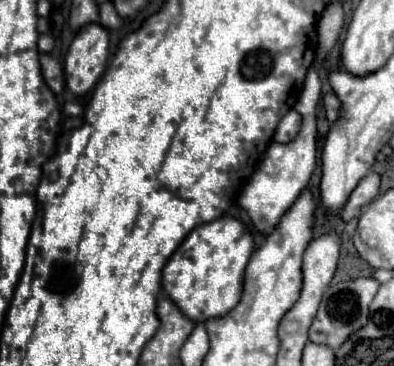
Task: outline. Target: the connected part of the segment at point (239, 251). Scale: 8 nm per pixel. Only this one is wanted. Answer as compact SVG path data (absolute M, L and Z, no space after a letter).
M219 217L211 223L197 225L197 229L193 229L193 233L189 233L189 237L181 243L179 251L173 253L173 257L167 261L161 277L161 287L169 295L169 299L179 307L179 311L191 321L203 323L203 319L223 317L225 313L229 313L229 309L233 309L233 305L237 305L237 297L241 297L243 273L251 257L251 251L253 251L251 233L241 221L233 217Z

